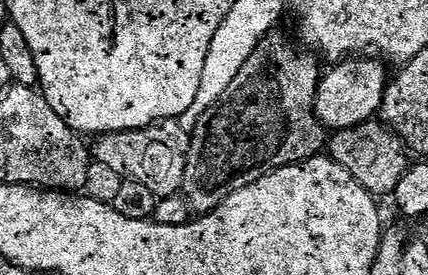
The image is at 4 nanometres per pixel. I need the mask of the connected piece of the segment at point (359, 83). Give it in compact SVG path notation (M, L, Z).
M358 56L353 60L343 60L323 73L316 96L316 116L327 131L333 132L364 124L381 111L382 97L386 95L388 85L388 73L386 74L385 70L387 67L377 57L370 57L374 56Z

